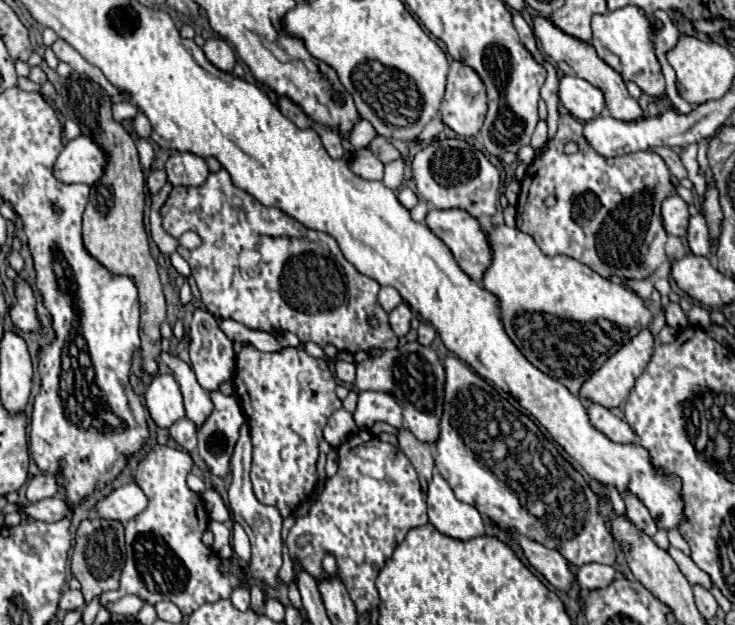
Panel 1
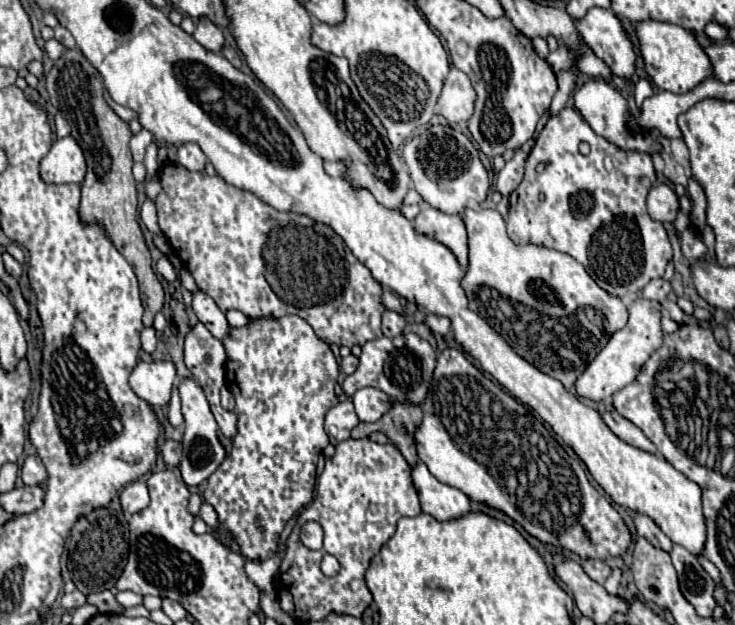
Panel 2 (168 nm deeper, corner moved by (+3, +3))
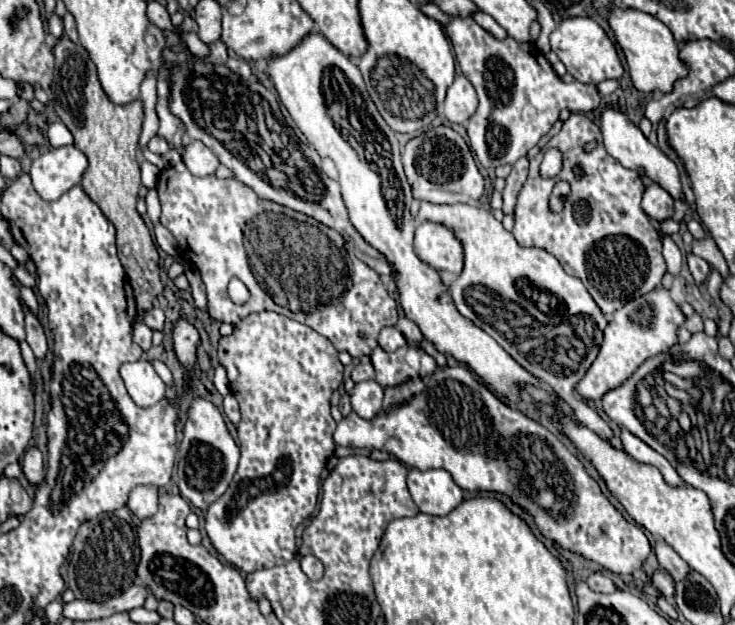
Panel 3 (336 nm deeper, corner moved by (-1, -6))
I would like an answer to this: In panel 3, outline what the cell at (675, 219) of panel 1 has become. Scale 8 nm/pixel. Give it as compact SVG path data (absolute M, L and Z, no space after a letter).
M649 184L649 186L645 186L641 208L645 210L645 214L651 220L661 222L661 220L671 218L671 214L673 214L673 198L659 184Z

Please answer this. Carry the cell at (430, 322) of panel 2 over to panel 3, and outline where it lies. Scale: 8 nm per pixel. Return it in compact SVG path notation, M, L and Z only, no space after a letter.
M421 202L417 218L419 222L447 226L463 246L463 270L449 286L457 310L487 330L525 370L543 384L549 384L557 396L571 404L579 422L603 440L611 440L615 436L613 428L573 394L577 382L591 366L581 360L593 360L597 354L597 326L601 330L607 326L607 318L595 306L579 278L569 276L549 252L519 246L513 234L491 212L479 206Z

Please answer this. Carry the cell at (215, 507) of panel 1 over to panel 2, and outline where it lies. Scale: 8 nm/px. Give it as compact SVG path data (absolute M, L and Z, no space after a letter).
M285 547L281 549L279 555L267 559L265 563L255 563L255 561L251 561L251 559L245 561L245 573L251 577L251 581L253 581L261 591L273 591L273 589L275 589L275 577L277 577L277 571L279 571L279 563L281 563L283 553L285 553Z

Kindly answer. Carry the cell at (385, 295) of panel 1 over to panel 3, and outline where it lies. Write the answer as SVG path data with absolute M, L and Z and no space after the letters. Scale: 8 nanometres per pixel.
M399 318L399 322L397 322L397 328L403 332L403 336L407 338L407 340L413 340L413 342L421 342L423 340L423 334L421 334L421 330L411 322L411 320L407 320L407 318Z

